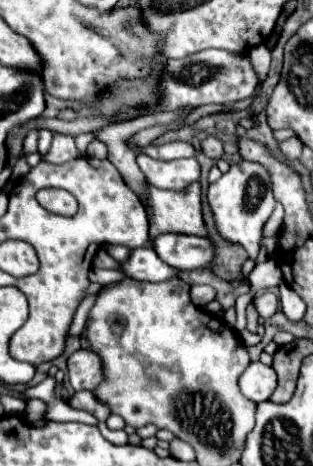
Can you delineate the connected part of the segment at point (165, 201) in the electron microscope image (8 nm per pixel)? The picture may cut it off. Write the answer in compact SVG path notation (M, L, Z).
M194 182L184 192L166 192L150 186L148 220L151 245L162 232L208 236L208 228L202 218L200 182Z

